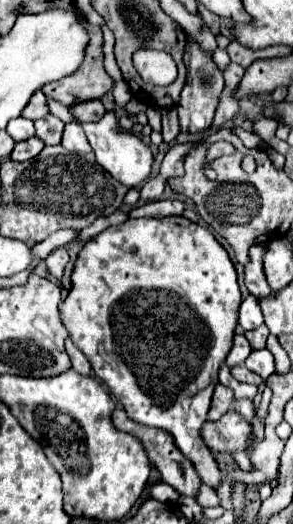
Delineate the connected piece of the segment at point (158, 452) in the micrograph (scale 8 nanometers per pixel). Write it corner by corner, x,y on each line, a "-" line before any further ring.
117,405
115,413
113,413
113,423
115,423
117,429
127,431
127,433
131,433
131,435
135,435
135,437
139,437
139,439
143,441
145,451
147,451
147,455
149,455
149,459
151,459
151,465
159,469
159,473
161,473
161,477
163,477
165,483
169,483
169,485
171,485
173,489
177,489
181,495
189,495
189,497
195,497
195,495
197,495
197,489
199,489
199,483
201,483
201,481
199,481
199,475
197,475
193,463
175,447
175,441
173,441
173,437
171,437
167,431
155,429
155,427
147,427
147,425
141,425
141,423
131,421
121,405

